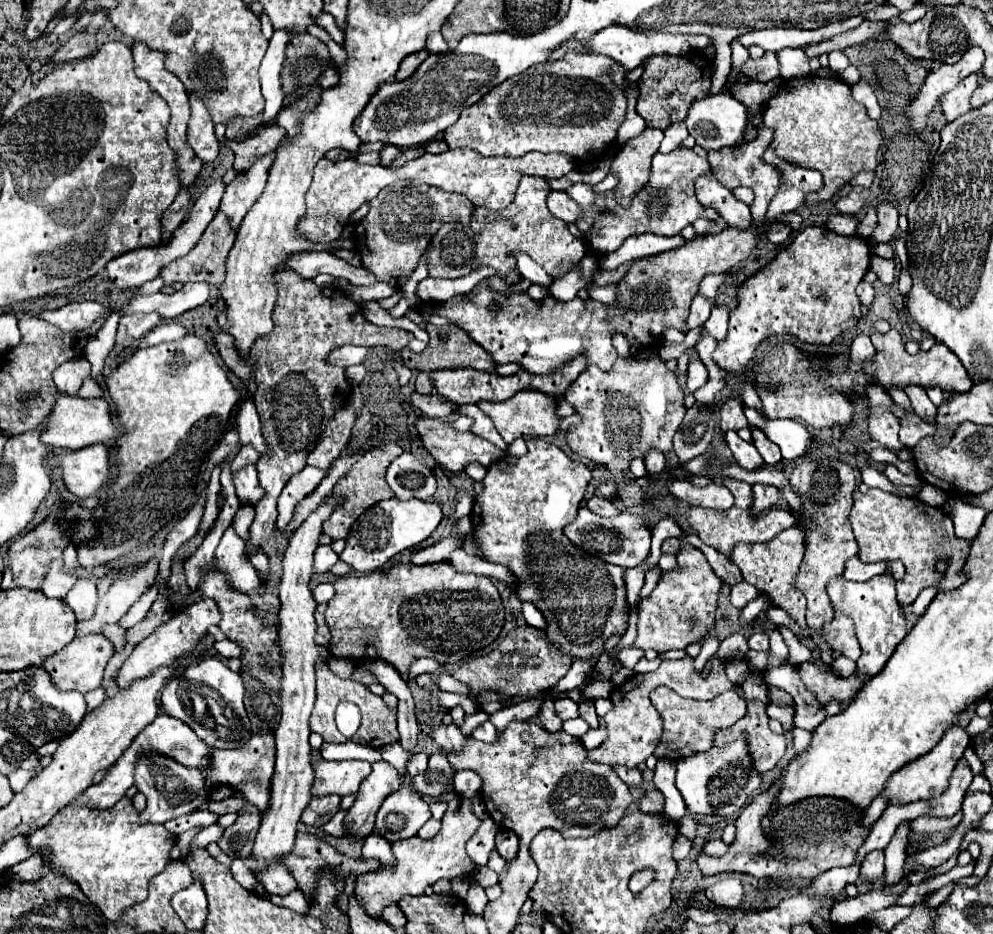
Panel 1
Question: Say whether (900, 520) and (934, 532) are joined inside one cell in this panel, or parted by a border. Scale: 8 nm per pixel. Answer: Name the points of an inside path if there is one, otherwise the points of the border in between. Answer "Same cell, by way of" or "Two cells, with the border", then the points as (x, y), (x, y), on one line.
Same cell, by way of (913, 526), (921, 533)

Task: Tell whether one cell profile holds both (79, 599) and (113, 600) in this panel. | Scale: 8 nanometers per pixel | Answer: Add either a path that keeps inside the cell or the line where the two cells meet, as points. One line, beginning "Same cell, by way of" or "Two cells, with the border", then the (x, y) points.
Two cells, with the border (76, 621), (82, 621), (82, 619), (92, 618), (95, 608), (97, 607), (98, 599)

